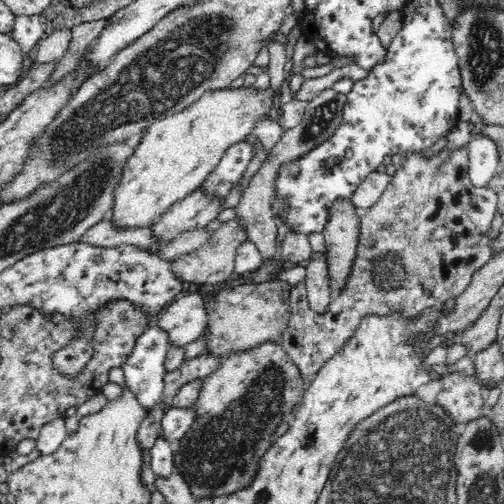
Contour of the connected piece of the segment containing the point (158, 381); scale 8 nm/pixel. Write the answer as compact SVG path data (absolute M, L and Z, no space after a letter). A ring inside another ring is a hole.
M155 325L145 329L145 331L136 339L132 355L128 358L126 364L122 366L125 388L134 393L134 397L140 401L144 411L148 414L162 400L164 388L164 367L170 339L162 327Z

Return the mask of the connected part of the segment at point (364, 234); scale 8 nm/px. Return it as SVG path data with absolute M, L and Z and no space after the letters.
M467 147L456 151L444 148L431 158L424 157L423 152L405 154L393 179L360 222L359 242L350 278L346 280L344 290L332 295L328 310L316 314L309 307L305 283L292 286L290 320L283 330L282 340L276 342L298 367L306 387L314 380L319 368L344 348L364 315L400 312L404 317L417 317L428 307L436 307L449 298L460 296L470 286L474 272L491 260L492 239L488 232L497 212L498 195L488 187L472 184L468 175L468 156Z

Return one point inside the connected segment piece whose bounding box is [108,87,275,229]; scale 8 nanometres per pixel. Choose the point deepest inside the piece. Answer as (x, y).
(177, 154)

